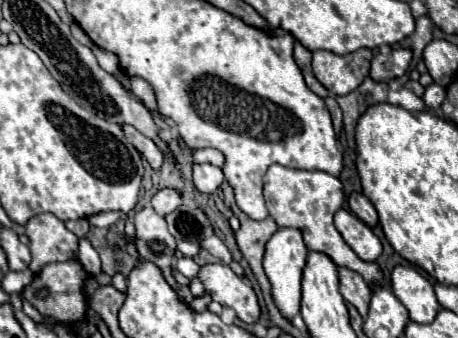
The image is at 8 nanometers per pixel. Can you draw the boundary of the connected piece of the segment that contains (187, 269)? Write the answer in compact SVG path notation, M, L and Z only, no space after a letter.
M180 257L180 259L176 261L174 269L176 269L178 273L186 275L186 277L194 277L194 275L198 273L198 269L200 269L200 267L194 263L194 259L190 259L190 257Z

